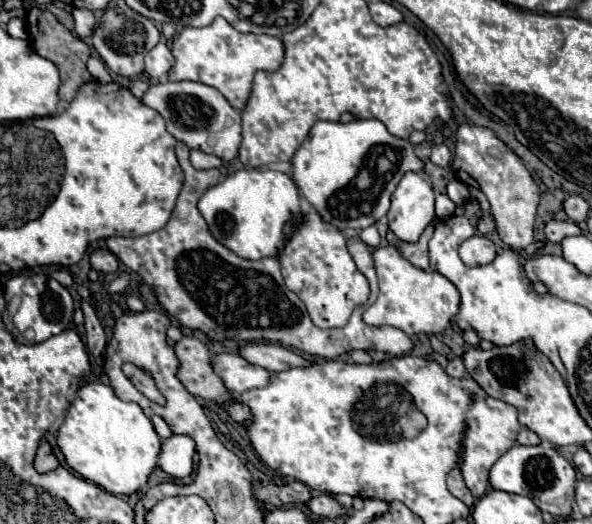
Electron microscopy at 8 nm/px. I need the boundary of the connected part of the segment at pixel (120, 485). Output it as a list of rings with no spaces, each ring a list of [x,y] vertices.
[[[86,382],[78,388],[56,442],[72,470],[112,494],[132,494],[142,488],[160,454],[160,438],[142,408],[120,400],[114,388],[102,382]]]

